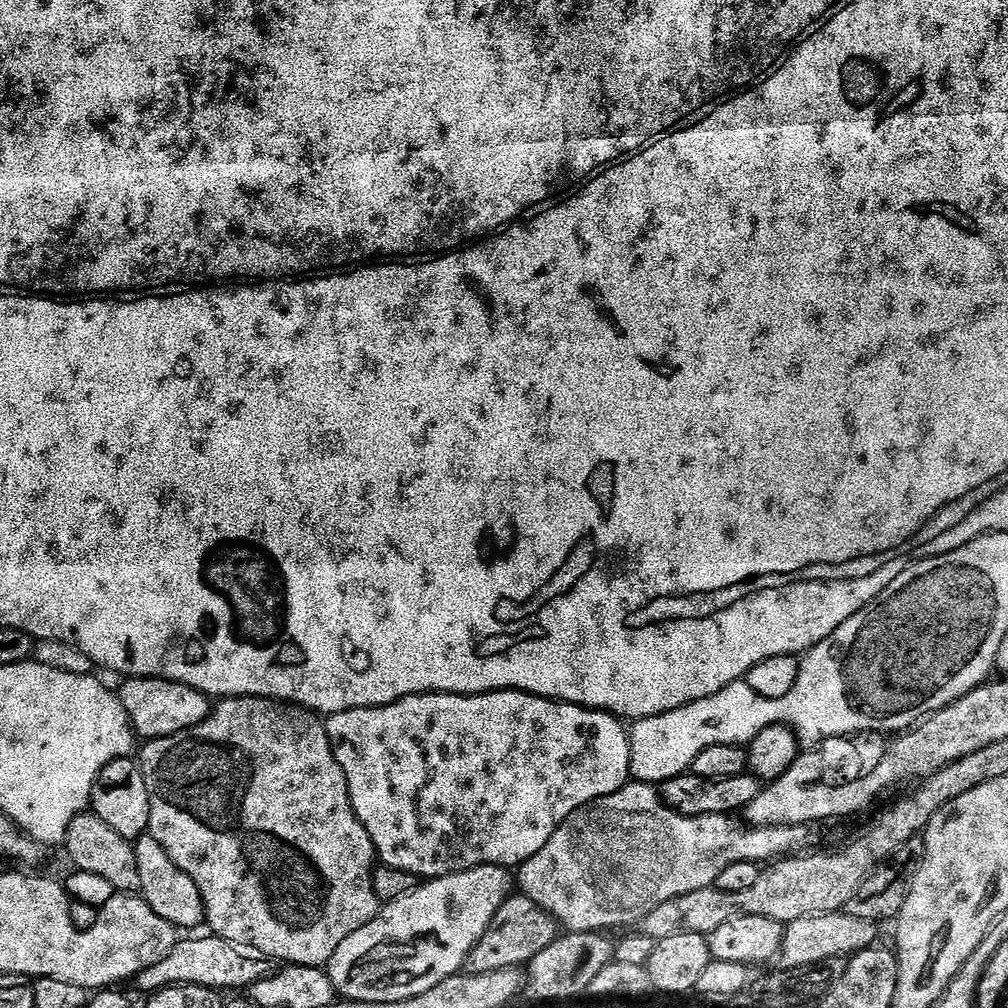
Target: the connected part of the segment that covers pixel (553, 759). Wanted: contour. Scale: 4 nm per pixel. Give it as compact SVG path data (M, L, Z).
M427 692L424 696L407 696L397 704L387 704L381 708L355 708L334 712L326 720L332 753L338 766L342 766L342 774L346 774L352 809L370 834L379 863L385 868L404 871L425 881L487 864L516 870L530 858L534 858L534 854L538 854L538 850L542 850L542 846L550 842L558 826L562 826L562 822L566 822L570 814L598 798L614 794L629 783L632 770L628 741L630 732L623 726L625 727L611 712L598 712L595 708L584 708L580 704L548 700L545 696L531 696L529 692L484 692L481 696Z

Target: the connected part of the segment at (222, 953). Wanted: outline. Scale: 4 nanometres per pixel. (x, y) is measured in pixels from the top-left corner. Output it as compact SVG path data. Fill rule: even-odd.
M205 934L197 940L177 939L174 950L162 958L154 966L142 970L134 978L134 984L144 991L144 994L161 992L163 988L172 988L176 984L193 984L203 988L244 988L251 989L254 982L272 975L274 961L262 950L254 950L254 946L246 946L242 942L226 942L222 938Z

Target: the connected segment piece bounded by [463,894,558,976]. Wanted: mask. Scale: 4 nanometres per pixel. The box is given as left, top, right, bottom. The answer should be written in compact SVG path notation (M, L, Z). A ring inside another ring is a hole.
M513 894L502 904L498 914L494 914L486 934L482 934L474 950L470 950L463 971L473 976L481 976L494 970L526 966L535 956L542 954L546 946L553 944L557 935L558 925L550 913L542 910L542 906L538 906L530 897Z

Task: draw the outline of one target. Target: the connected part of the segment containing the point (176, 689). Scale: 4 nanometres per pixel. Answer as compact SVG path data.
M134 676L125 679L121 684L124 685L118 688L118 695L128 715L128 721L132 723L132 730L137 737L145 741L190 730L212 714L214 704L209 697L173 680L161 680L158 676Z

